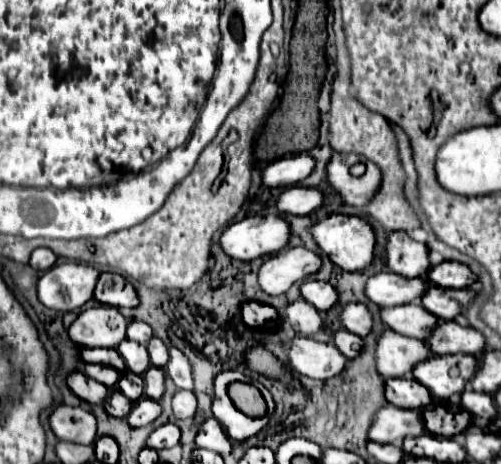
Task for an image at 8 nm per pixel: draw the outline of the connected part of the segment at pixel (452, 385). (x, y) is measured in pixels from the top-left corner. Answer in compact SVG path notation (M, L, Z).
M449 354L449 356L429 356L413 368L413 378L421 382L433 398L447 400L453 394L461 394L473 370L477 368L475 356Z

